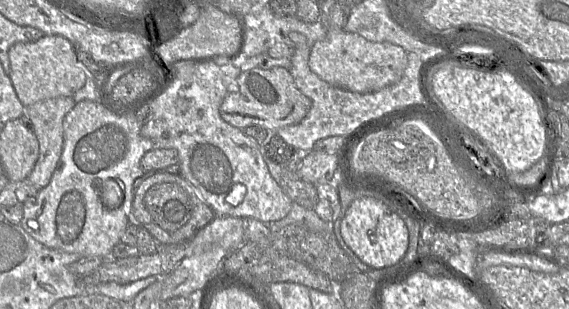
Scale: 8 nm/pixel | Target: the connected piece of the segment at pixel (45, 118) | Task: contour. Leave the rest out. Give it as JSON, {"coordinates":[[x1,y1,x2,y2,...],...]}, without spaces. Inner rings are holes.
{"coordinates":[[61,96,42,100,25,107,25,115,21,117,32,128,39,142,39,157,31,174,27,178,39,190,50,183,59,163,64,140,63,122,66,114,72,109,72,106,74,106,73,96]]}

